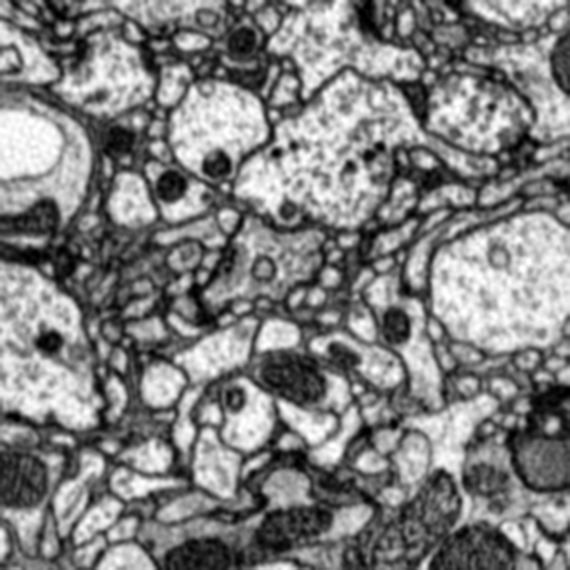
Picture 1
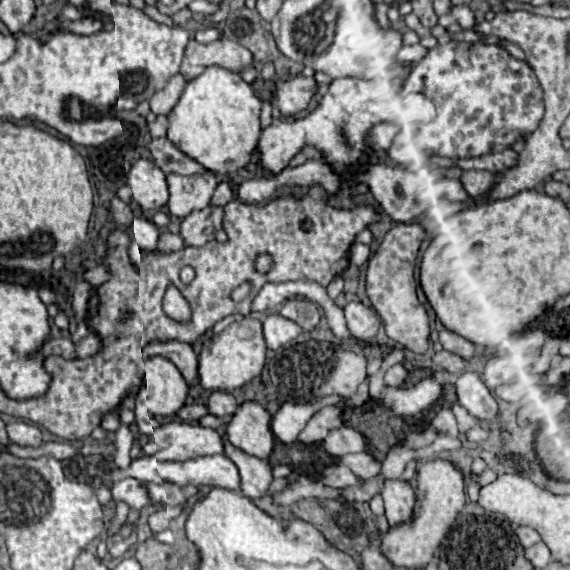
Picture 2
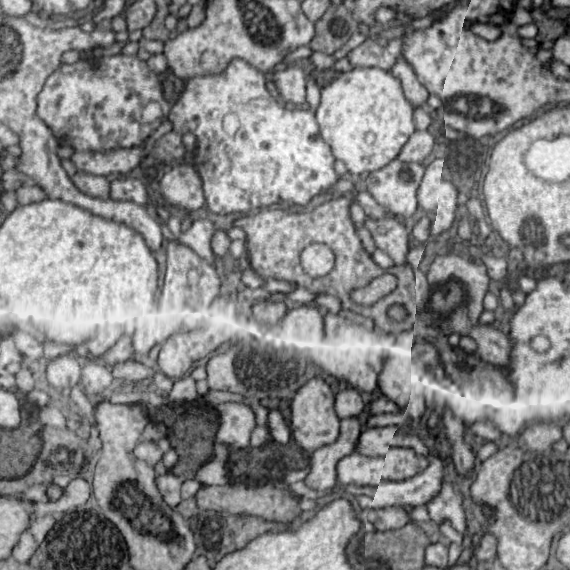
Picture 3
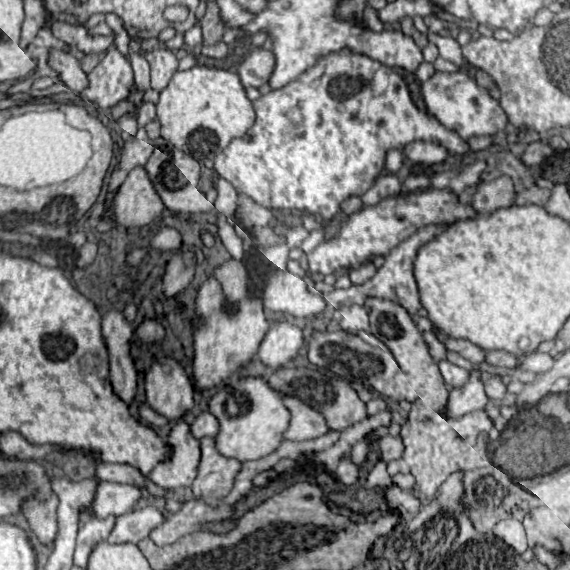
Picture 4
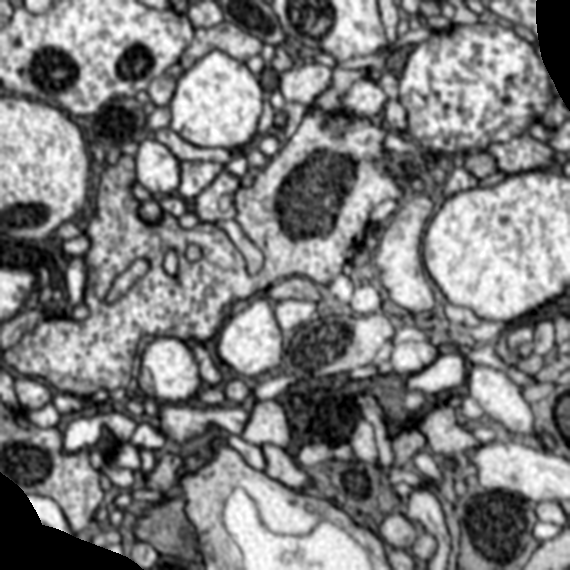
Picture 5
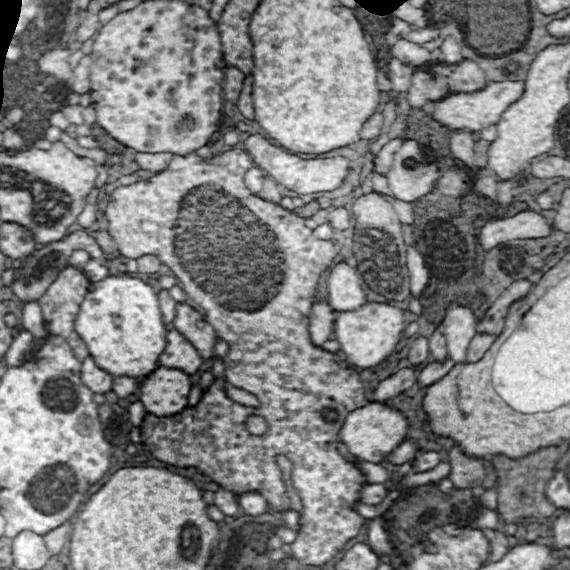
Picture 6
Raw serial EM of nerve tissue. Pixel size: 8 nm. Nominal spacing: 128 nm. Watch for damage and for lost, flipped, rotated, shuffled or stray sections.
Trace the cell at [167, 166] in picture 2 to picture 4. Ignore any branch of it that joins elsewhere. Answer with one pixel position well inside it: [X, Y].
[154, 129]

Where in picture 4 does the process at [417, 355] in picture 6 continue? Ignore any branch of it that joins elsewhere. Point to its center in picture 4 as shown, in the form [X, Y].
[206, 427]

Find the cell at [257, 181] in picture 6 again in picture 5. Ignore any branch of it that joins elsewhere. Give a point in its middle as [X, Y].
[379, 214]

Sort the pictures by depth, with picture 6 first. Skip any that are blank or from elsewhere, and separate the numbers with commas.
6, 5, 2, 3, 1, 4

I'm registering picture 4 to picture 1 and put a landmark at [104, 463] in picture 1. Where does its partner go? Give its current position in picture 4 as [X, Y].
[107, 471]

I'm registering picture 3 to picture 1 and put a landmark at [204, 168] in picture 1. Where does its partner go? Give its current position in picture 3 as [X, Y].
[376, 158]

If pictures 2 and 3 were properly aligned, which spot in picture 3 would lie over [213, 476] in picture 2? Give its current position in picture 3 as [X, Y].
[351, 472]

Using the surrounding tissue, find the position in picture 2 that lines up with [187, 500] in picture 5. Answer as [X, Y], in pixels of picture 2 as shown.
[173, 515]

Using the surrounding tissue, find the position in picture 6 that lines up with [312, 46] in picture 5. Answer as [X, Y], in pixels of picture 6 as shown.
[83, 217]

